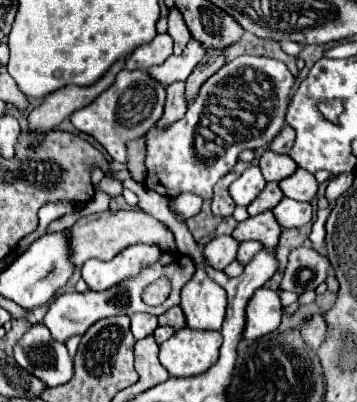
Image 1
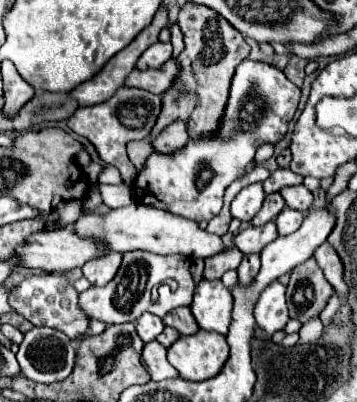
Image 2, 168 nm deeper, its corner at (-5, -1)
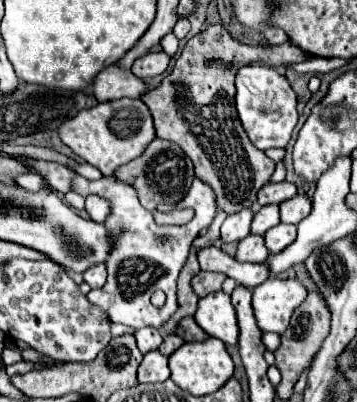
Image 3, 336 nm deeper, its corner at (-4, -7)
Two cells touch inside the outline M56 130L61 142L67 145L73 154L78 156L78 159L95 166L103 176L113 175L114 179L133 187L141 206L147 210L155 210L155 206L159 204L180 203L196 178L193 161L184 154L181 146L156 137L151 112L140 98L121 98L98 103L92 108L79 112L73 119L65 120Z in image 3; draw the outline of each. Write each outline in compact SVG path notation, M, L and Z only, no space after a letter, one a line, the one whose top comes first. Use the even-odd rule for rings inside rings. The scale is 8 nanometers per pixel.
M121 98L111 102L98 103L92 108L79 112L73 119L65 120L56 130L61 142L67 145L73 154L78 156L78 159L95 166L103 176L113 175L115 170L141 156L149 147L149 143L156 137L151 112L140 98Z
M155 137L141 156L115 170L113 177L136 190L143 208L155 210L155 206L159 204L180 203L189 192L196 175L193 161L184 154L179 144Z

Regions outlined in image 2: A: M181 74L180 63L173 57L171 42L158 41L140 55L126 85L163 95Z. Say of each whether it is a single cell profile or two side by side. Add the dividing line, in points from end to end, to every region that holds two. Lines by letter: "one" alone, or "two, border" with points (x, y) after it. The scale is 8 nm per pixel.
A: two, border (172, 57), (157, 68), (135, 69)

